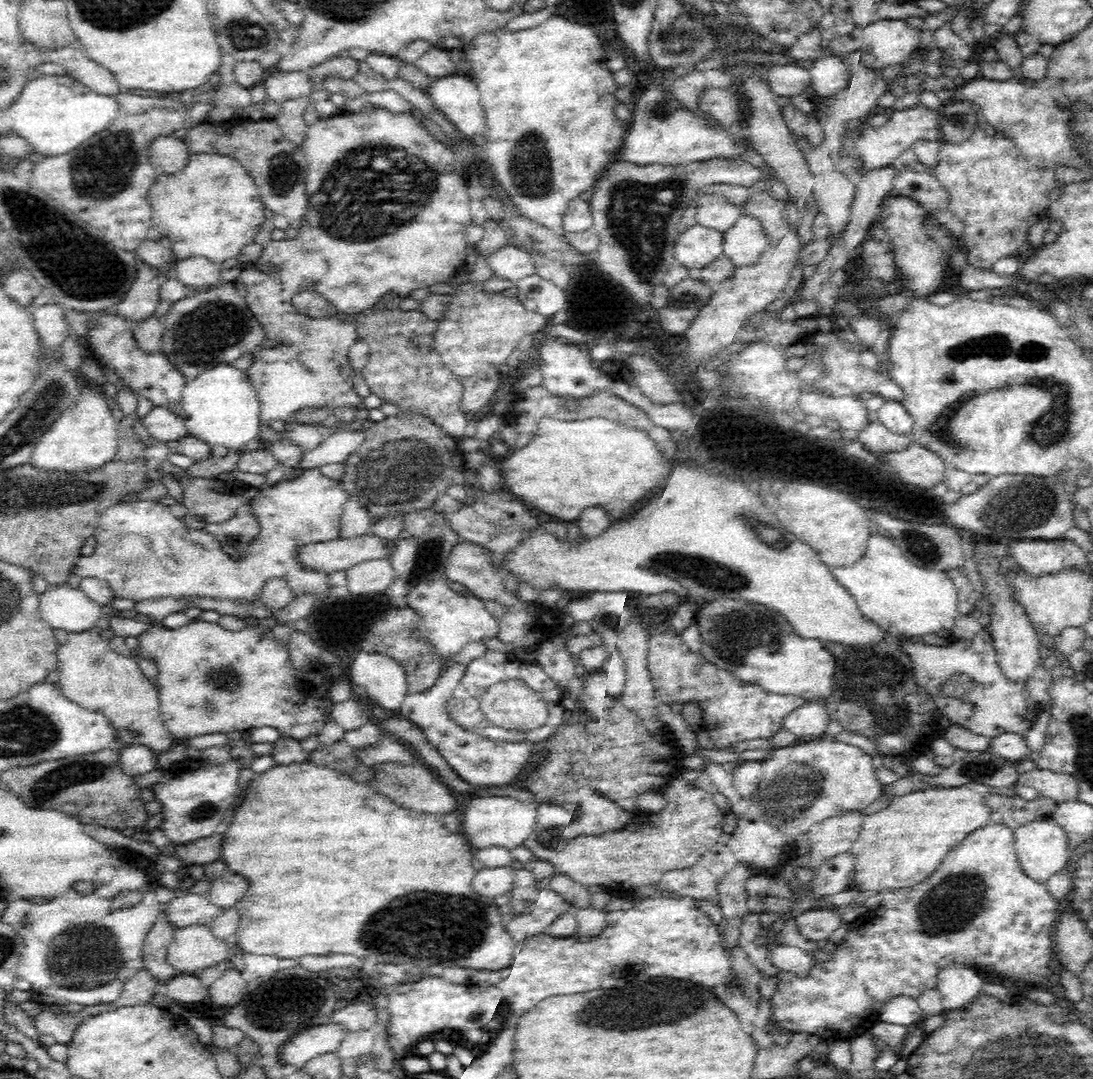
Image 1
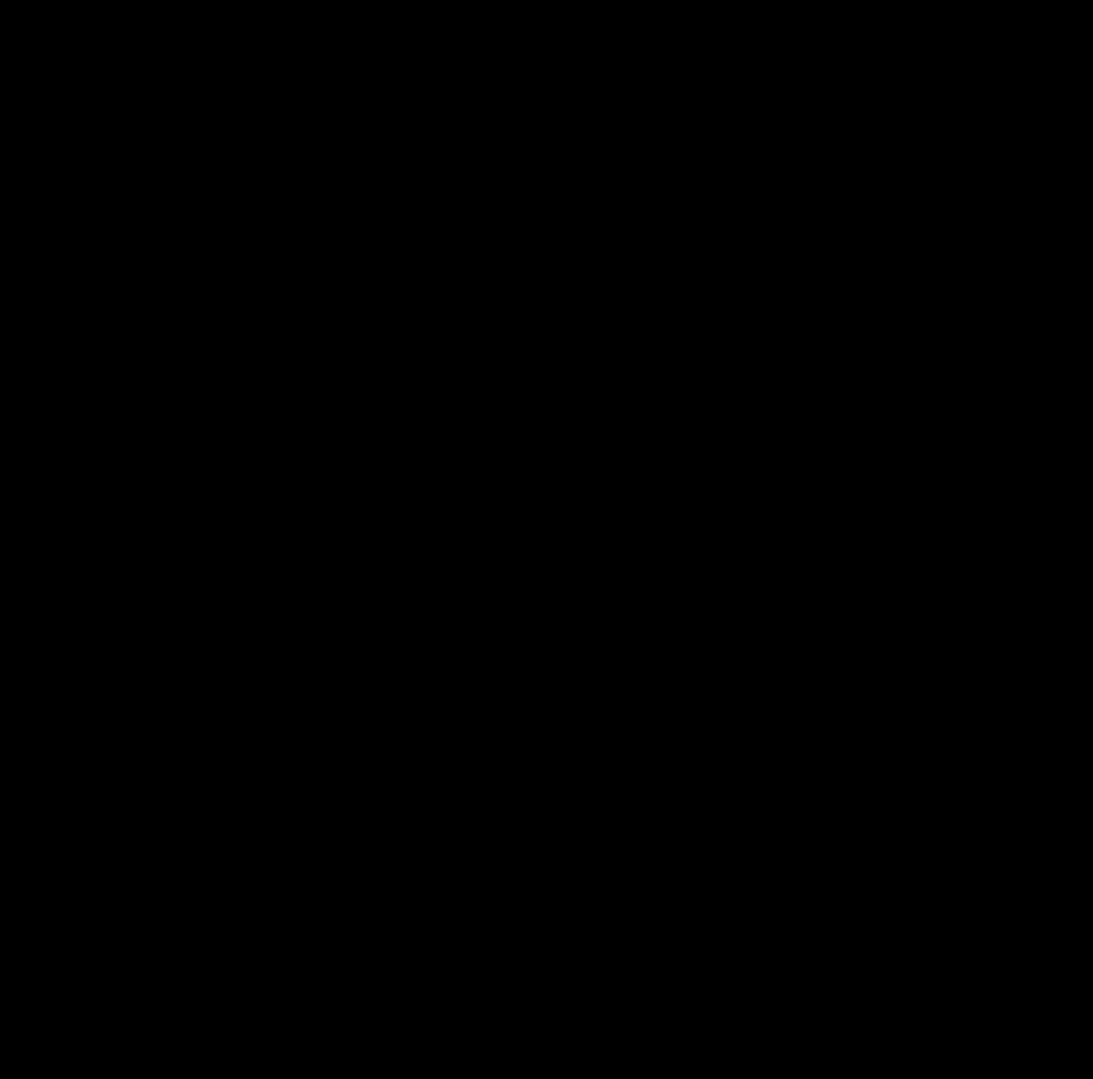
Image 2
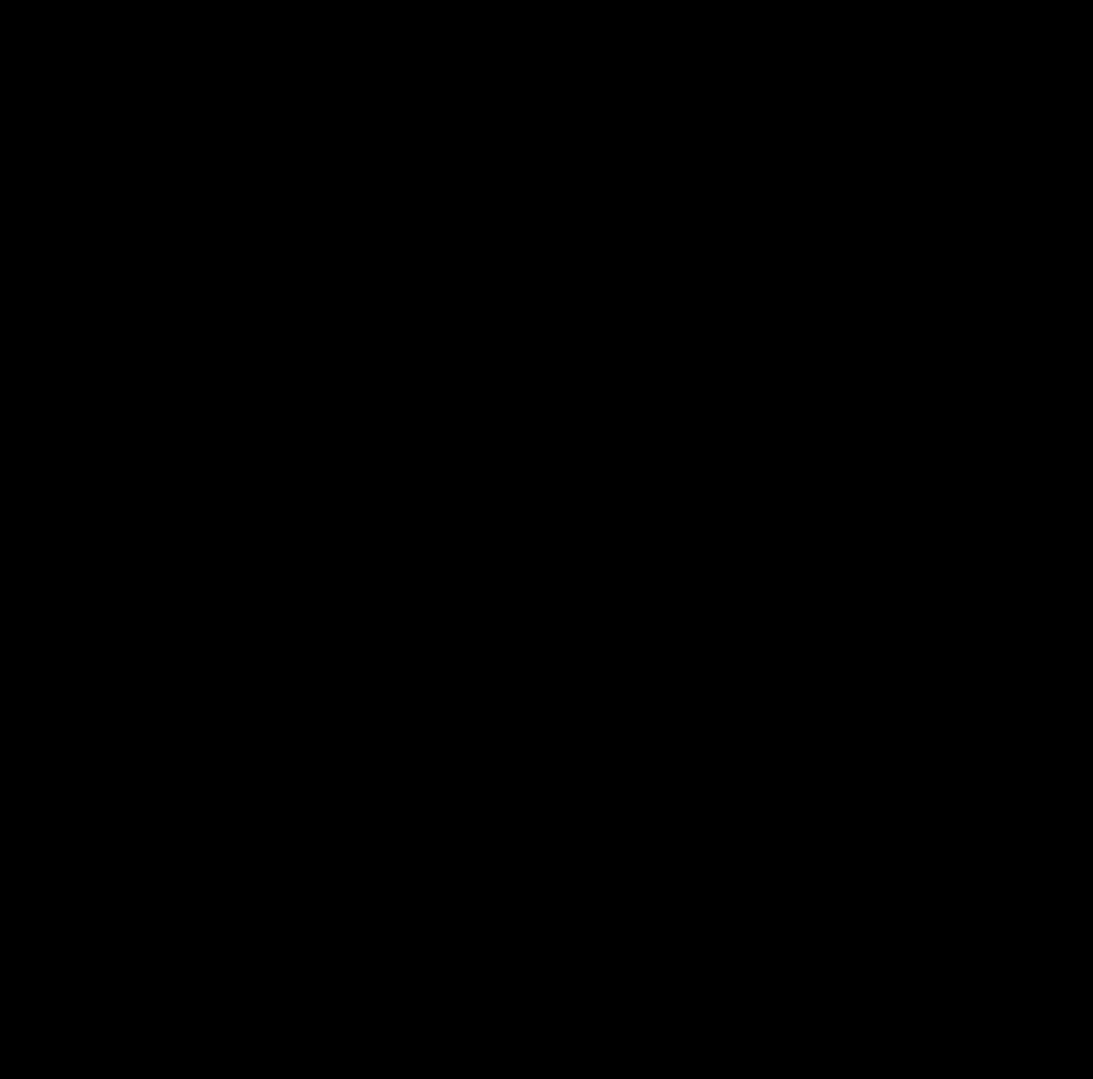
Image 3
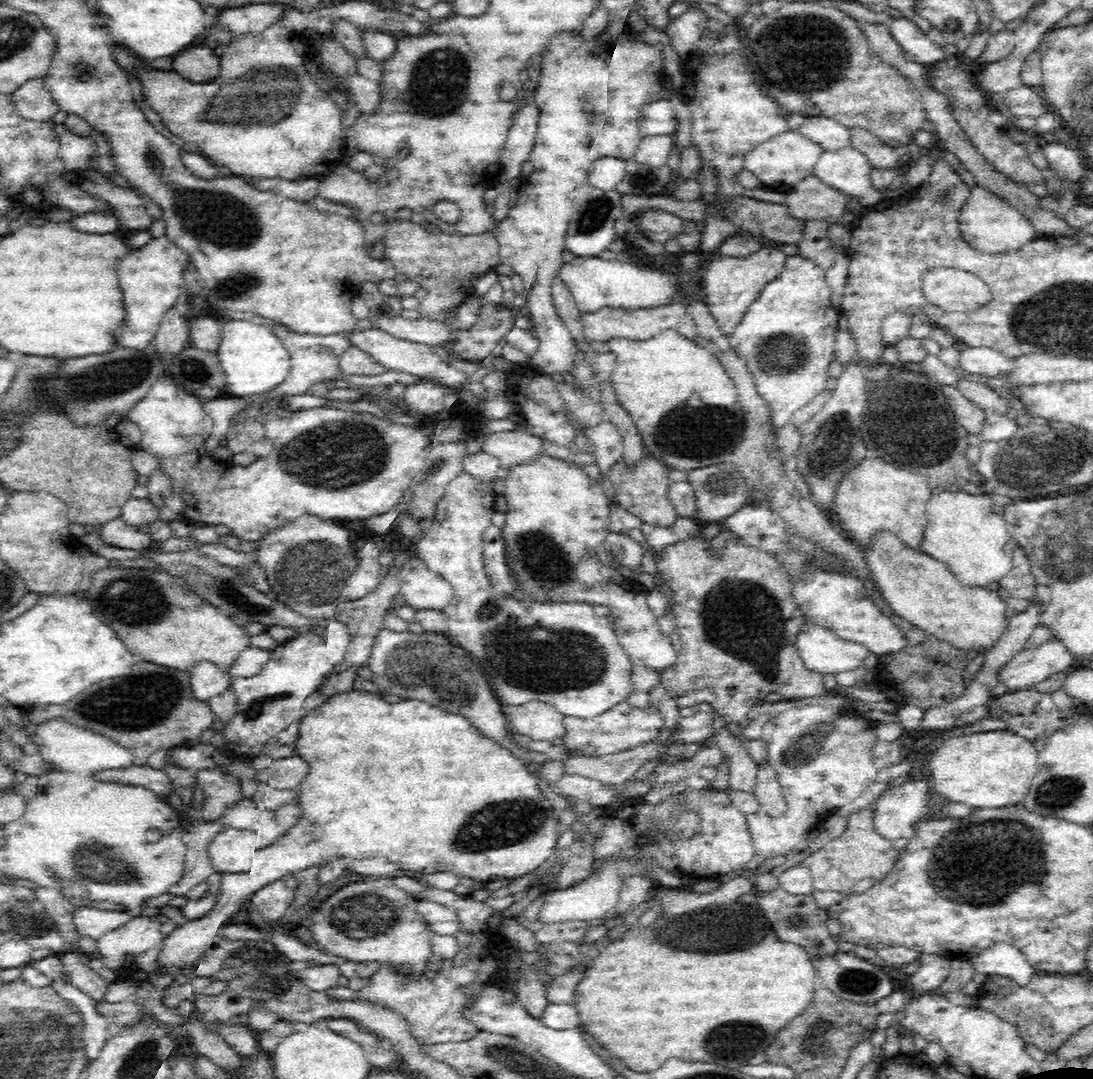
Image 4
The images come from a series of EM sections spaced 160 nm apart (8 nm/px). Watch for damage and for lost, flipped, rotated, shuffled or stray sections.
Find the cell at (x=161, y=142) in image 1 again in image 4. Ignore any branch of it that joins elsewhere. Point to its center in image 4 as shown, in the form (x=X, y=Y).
(x=198, y=64)

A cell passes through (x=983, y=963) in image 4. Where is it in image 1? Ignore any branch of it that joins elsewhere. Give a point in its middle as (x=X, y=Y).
(x=960, y=986)

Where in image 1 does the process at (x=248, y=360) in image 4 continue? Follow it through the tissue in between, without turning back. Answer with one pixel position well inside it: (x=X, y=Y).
(x=220, y=407)

